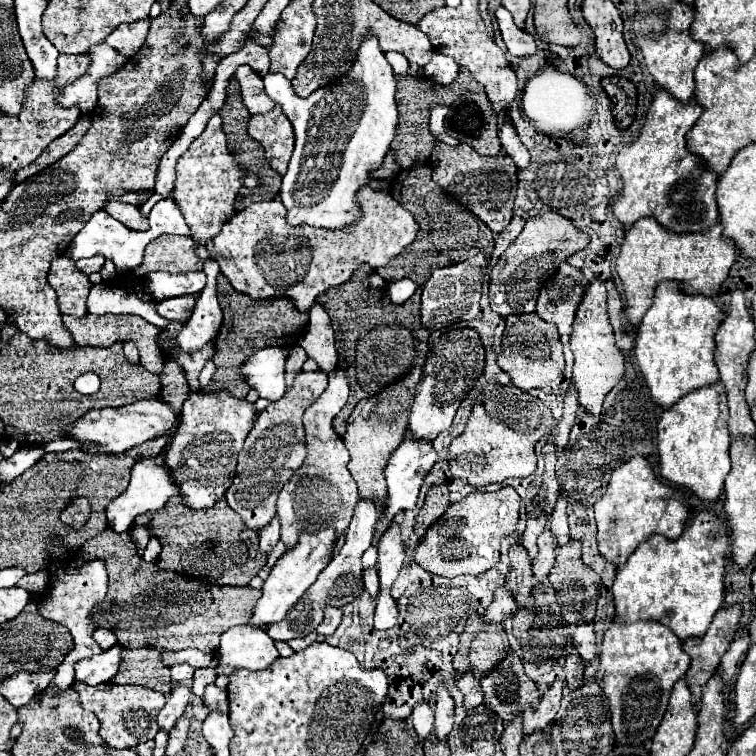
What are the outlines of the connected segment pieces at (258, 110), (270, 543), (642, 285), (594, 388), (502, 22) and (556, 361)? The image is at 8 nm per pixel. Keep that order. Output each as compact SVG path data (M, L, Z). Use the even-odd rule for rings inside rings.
M239 66L235 72L235 78L241 84L243 102L251 114L265 114L273 110L275 102L265 94L263 78L257 72L253 72L249 66Z
M273 516L273 520L269 522L269 526L261 528L259 540L261 540L261 544L259 544L261 552L271 554L273 548L275 548L275 544L279 542L279 522L277 522L277 516Z
M641 218L633 228L629 228L625 232L625 240L621 244L621 254L617 258L617 274L619 274L619 278L623 282L623 290L625 290L625 300L627 300L625 314L627 314L629 324L635 328L641 324L645 312L649 310L649 306L653 302L655 288L663 280L679 282L679 288L689 294L701 294L701 296L709 296L709 298L717 296L721 290L721 284L729 276L729 270L731 270L735 258L737 258L735 246L731 240L723 238L721 224L715 224L713 228L709 228L707 232L701 232L701 234L669 234L665 228L657 226L655 218Z
M595 278L589 282L583 294L583 300L573 320L573 332L571 332L571 350L575 354L573 380L575 380L575 388L579 390L579 404L595 416L601 414L605 394L623 378L623 354L615 346L615 336L609 324L605 304L607 304L605 284L599 278Z
M511 16L511 20L509 18L499 18L499 30L501 30L501 38L503 38L503 42L505 42L505 46L507 46L511 56L531 56L531 54L535 54L535 40L533 40L533 36L527 34L525 30L517 28L515 22L513 22L513 16Z
M517 314L505 318L505 332L503 332L503 352L497 356L497 364L505 370L513 384L525 392L533 388L545 388L557 376L563 374L565 358L561 350L561 340L557 326L541 320L537 314Z

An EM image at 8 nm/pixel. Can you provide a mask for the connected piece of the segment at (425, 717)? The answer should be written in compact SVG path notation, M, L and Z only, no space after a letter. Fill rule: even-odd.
M419 702L413 712L411 712L411 722L413 722L413 728L415 732L419 734L419 738L427 738L433 730L433 708L429 702Z

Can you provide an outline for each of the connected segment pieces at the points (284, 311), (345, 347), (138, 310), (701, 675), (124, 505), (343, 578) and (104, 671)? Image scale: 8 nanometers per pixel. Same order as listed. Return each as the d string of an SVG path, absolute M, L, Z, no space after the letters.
M219 276L219 302L223 308L223 326L215 340L217 354L215 354L213 362L217 366L217 372L213 374L211 384L207 386L207 392L225 390L229 394L235 394L235 398L245 398L249 392L249 384L239 374L241 364L261 348L267 348L267 346L291 348L291 346L295 346L299 342L301 334L305 332L307 314L295 310L293 300L289 300L289 298L273 298L269 302L259 302L245 294L239 294L221 276Z
M361 266L349 282L335 286L335 290L331 288L317 298L331 318L335 346L339 352L337 368L345 370L351 388L347 404L333 420L333 428L339 436L345 434L347 418L351 416L357 402L375 396L389 384L395 384L413 366L423 366L427 358L429 332L421 326L421 288L417 288L407 302L393 304L385 288L369 286L369 274L373 274L373 268Z
M97 284L91 288L87 298L87 308L91 314L137 314L155 326L167 326L167 320L161 318L153 302L143 302L137 298L133 288L111 288Z
M723 606L715 614L703 638L683 642L683 650L691 656L691 666L685 674L685 680L691 690L693 706L699 704L703 686L717 672L721 656L727 652L731 640L735 638L739 618L741 618L739 606Z
M159 454L157 458L143 458L139 462L135 462L133 470L131 470L131 482L127 486L127 490L117 496L109 506L107 506L107 520L109 520L109 526L115 530L115 532L129 532L135 518L141 516L141 514L147 514L147 512L155 512L155 510L161 510L169 498L173 496L179 496L179 490L173 482L173 478L169 476L169 470L165 468L163 464L163 454Z
M359 498L357 508L353 512L353 520L349 524L349 530L345 534L345 544L337 550L337 554L331 558L329 566L319 574L317 582L305 592L305 596L297 602L297 606L293 606L289 610L289 614L281 620L275 622L273 626L265 626L265 630L271 634L273 640L279 642L289 642L293 638L303 638L311 632L315 632L315 628L321 624L323 620L323 610L325 606L335 606L335 608L343 608L345 604L353 602L355 598L361 596L361 586L363 586L363 566L361 566L361 556L363 552L371 546L373 540L373 528L375 522L379 520L379 508L373 500L367 498Z
M115 644L109 650L103 650L103 654L85 658L75 664L75 680L85 682L89 686L97 684L107 684L111 678L117 674L119 664L121 664L121 646Z

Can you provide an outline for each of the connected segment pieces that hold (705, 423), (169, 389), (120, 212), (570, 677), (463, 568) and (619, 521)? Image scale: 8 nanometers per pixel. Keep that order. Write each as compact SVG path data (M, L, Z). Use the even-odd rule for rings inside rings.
M723 384L699 388L683 396L675 406L663 412L657 426L657 450L661 476L673 484L689 488L705 502L717 502L725 490L723 480L731 470L727 430L727 396Z
M165 360L165 368L161 372L161 398L181 416L181 406L189 396L189 386L185 380L185 372L175 360Z
M107 202L107 206L103 210L109 212L113 218L123 222L131 230L149 230L149 220L145 216L141 216L137 206L123 204L123 202Z
M571 652L565 658L565 674L567 674L567 686L571 690L577 690L583 684L583 672L585 672L585 664L581 660L581 656L577 652Z
M503 486L497 492L475 492L465 496L461 502L451 504L419 540L415 548L415 562L423 570L445 578L455 578L459 574L483 574L499 562L499 544L517 526L519 502L521 498L515 488Z
M631 458L627 464L613 472L605 496L595 502L599 552L603 558L607 558L607 562L621 568L627 562L629 554L633 554L633 550L649 536L661 534L667 540L677 540L687 518L689 510L685 506L683 494L673 492L669 486L661 484L655 478L647 458Z

